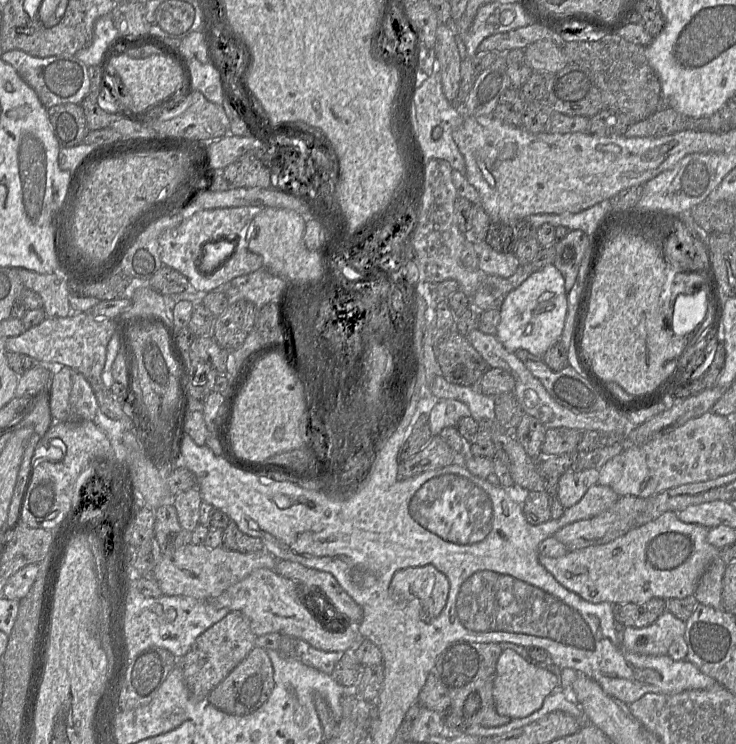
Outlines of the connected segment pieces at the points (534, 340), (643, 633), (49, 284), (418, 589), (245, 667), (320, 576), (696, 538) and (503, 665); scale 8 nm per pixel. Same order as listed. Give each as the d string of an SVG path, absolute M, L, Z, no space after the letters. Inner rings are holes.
M547 265L507 294L499 308L500 322L495 337L511 352L527 350L543 356L551 345L560 341L568 306L564 277L554 265Z
M664 611L657 620L649 626L642 628L623 627L618 625L618 629L623 633L623 647L631 653L661 656L667 655L671 643L678 637L685 634L685 621L677 618L670 611Z
M19 269L24 288L36 292L43 300L43 310L48 318L64 318L74 313L70 307L70 290L65 276L39 274Z
M432 562L422 565L423 569L410 571L409 580L413 584L408 593L417 598L429 618L438 616L444 609L448 594L449 582L444 574Z
M255 646L245 659L208 694L206 699L211 705L226 714L245 716L254 713L267 702L274 686L273 664L266 650Z
M284 559L277 560L273 570L278 575L293 580L304 589L304 598L307 598L307 607L327 630L343 631L349 624L361 621L363 617L362 608L341 587L332 574Z
M667 511L655 520L628 530L618 538L596 546L569 550L558 558L539 556L541 565L567 590L591 603L644 603L653 598L682 599L694 594L696 586L720 550L707 540L709 528L681 521L677 512Z
M505 649L497 661L493 686L496 710L510 718L525 718L540 709L544 699L559 686L560 675L534 664L512 649Z

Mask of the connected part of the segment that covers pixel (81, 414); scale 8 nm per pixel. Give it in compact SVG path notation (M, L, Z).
M37 361L51 372L49 407L54 422L94 420L99 404L88 380L72 368L58 363Z

